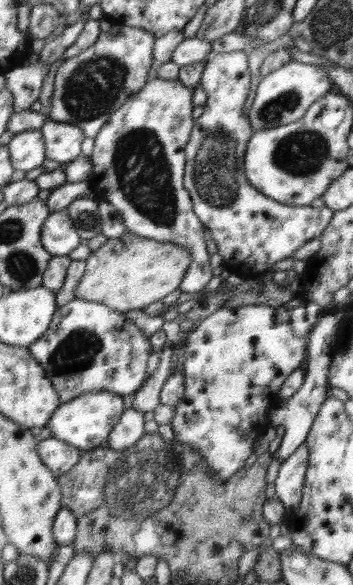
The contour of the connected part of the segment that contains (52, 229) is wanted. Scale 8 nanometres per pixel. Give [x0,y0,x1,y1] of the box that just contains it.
[41,209,79,257]

